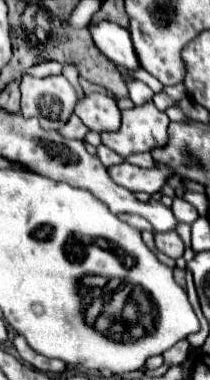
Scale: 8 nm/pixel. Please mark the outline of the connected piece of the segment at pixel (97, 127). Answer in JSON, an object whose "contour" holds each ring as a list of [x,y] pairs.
{"contour":[[[103,93],[85,95],[85,99],[77,103],[75,113],[91,131],[97,133],[117,131],[117,127],[121,125],[121,111],[117,107],[117,101]]]}

